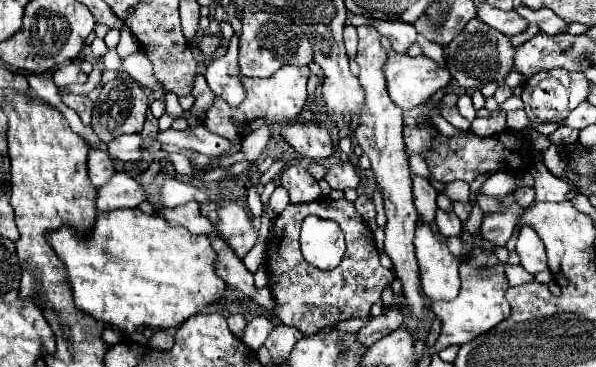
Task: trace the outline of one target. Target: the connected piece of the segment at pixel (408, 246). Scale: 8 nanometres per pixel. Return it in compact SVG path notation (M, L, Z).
M359 26L359 52L357 52L357 64L359 64L359 82L365 90L365 106L361 110L361 122L355 132L355 138L367 158L371 160L371 170L375 174L375 182L383 194L385 212L387 212L387 226L385 226L385 252L393 260L395 274L403 282L403 296L407 300L409 310L415 316L425 316L425 296L419 288L419 266L415 258L415 228L417 228L417 210L413 206L411 196L411 170L407 164L407 152L403 142L403 110L389 98L387 94L387 82L383 74L383 64L387 62L387 50L381 46L381 36L373 26Z

